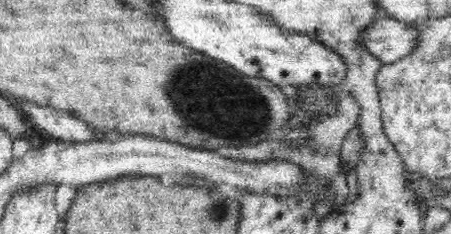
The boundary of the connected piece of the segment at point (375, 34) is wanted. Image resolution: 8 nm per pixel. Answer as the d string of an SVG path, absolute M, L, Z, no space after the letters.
M381 16L365 30L361 45L369 55L379 59L381 64L391 64L403 58L415 48L417 33L407 23L399 22L389 16Z

